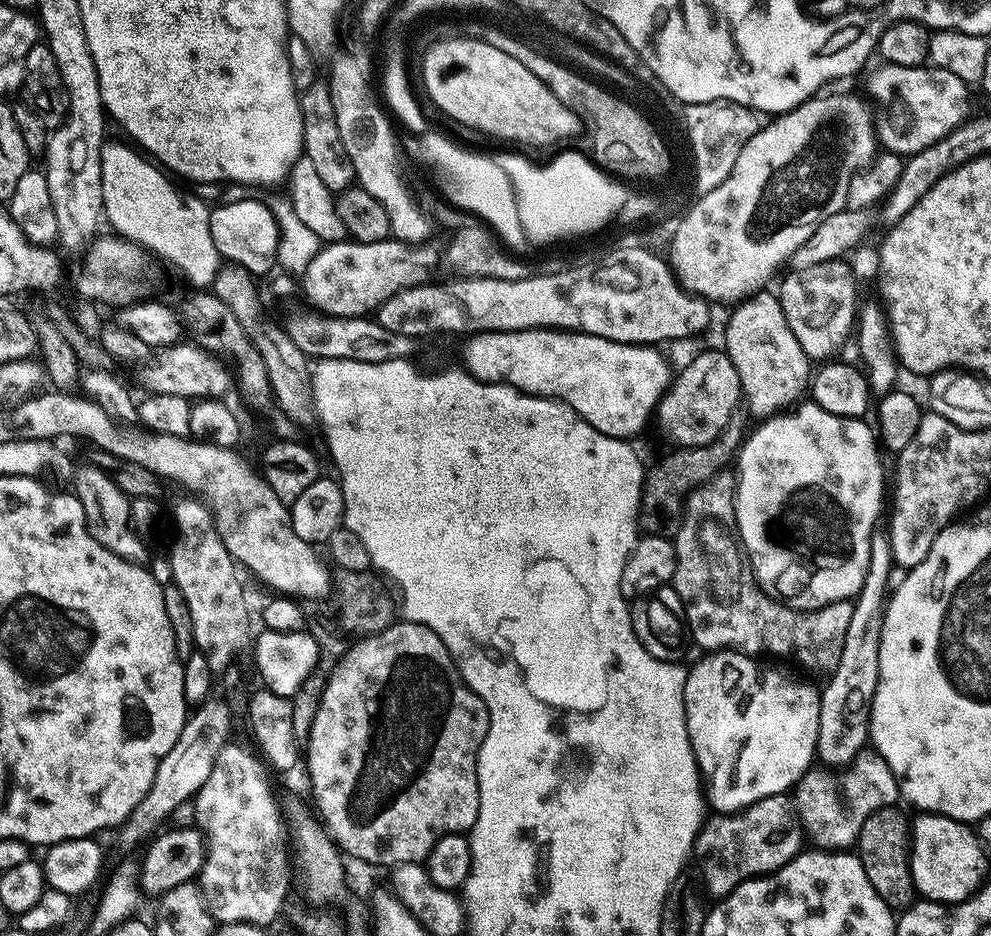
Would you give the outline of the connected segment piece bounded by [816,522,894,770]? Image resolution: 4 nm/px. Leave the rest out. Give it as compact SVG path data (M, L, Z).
M878 523L871 533L869 565L867 574L860 587L860 592L855 600L853 617L850 618L849 629L846 630L845 641L843 642L842 655L839 658L838 666L827 677L827 684L820 690L819 704L819 730L816 753L819 763L825 767L846 768L851 764L861 749L863 749L870 738L872 702L878 684L878 650L881 646L882 624L885 620L887 599L890 595L889 574L892 573L894 561L892 558L892 547L890 546L889 534L885 523Z

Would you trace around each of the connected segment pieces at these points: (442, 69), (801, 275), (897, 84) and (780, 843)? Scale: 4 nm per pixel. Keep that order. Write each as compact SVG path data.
M456 36L430 45L424 56L424 88L450 119L500 140L513 140L516 144L556 144L582 132L582 121L575 112L521 62L482 38L467 40Z
M843 259L822 262L818 266L809 266L807 270L792 272L778 289L780 305L786 314L786 322L790 330L794 330L794 338L798 338L798 346L812 362L828 362L832 356L854 332L858 319L858 303L856 304L856 276L852 268Z
M884 64L881 69L872 80L872 92L882 103L888 104L888 121L878 132L887 151L905 158L913 156L915 152L926 150L926 146L934 146L934 142L945 140L965 123L960 112L964 112L964 95L970 88L960 88L962 78L950 74L950 70L893 64Z
M781 794L762 798L758 803L744 809L743 812L716 814L705 819L700 833L696 835L694 856L695 859L700 859L698 871L702 877L703 885L706 887L707 895L709 897L711 897L710 895L716 896L712 898L723 898L734 891L742 882L753 880L755 876L767 876L768 873L776 872L782 866L786 866L794 857L800 855L805 844L804 825L793 797L788 794Z

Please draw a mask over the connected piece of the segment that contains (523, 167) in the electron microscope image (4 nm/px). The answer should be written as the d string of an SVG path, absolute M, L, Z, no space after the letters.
M564 152L558 155L552 162L548 163L546 166L536 166L532 164L530 161L516 156L514 154L496 154L493 157L494 161L506 174L508 174L508 178L510 178L513 184L513 190L516 192L517 196L517 204L518 204L518 213L520 214L520 222L522 222L523 230L527 236L529 241L536 242L554 242L557 238L570 238L572 236L582 236L584 234L588 234L590 232L594 232L602 227L604 227L610 220L610 214L613 216L619 215L619 212L624 206L624 202L626 202L629 191L621 181L612 179L603 169L597 168L595 163L584 153L584 155L578 152Z

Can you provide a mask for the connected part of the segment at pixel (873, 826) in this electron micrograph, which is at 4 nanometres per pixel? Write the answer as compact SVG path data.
M899 807L879 808L864 819L858 837L858 855L864 863L870 886L889 906L907 906L913 903L912 866L910 863L910 820L899 812Z

